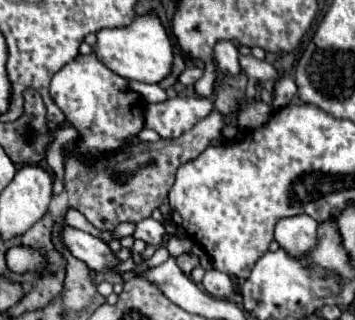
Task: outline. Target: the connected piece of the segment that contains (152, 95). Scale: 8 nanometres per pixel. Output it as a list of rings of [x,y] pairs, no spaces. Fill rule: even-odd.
[[[128,81],[128,85],[130,85],[130,89],[140,93],[150,103],[160,103],[160,101],[168,99],[164,89],[160,89],[158,85],[146,85],[146,83],[138,83],[138,81]]]

